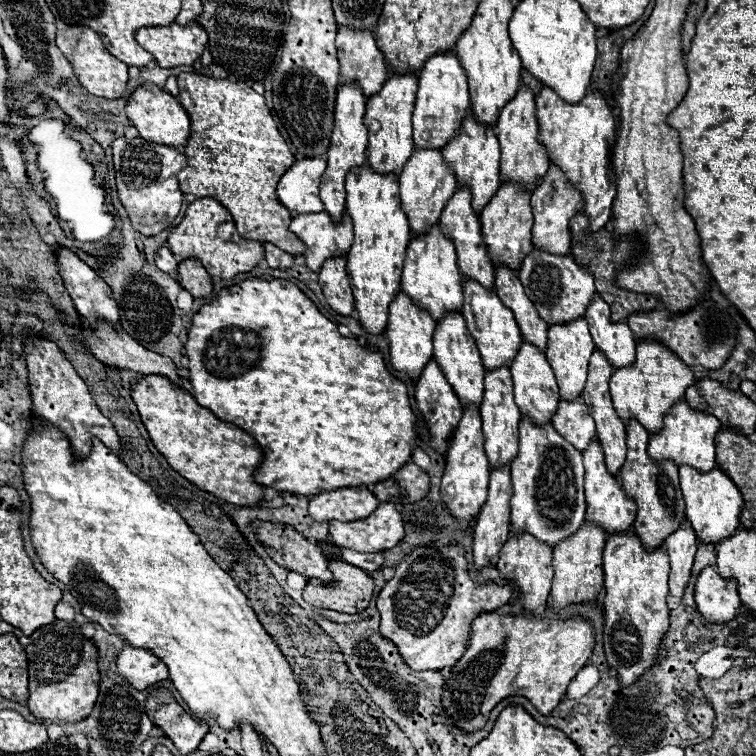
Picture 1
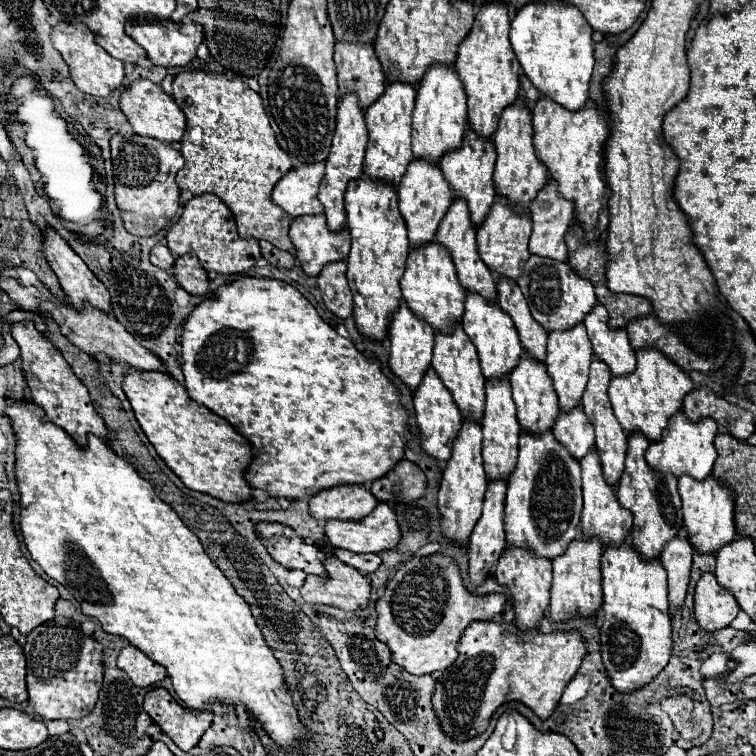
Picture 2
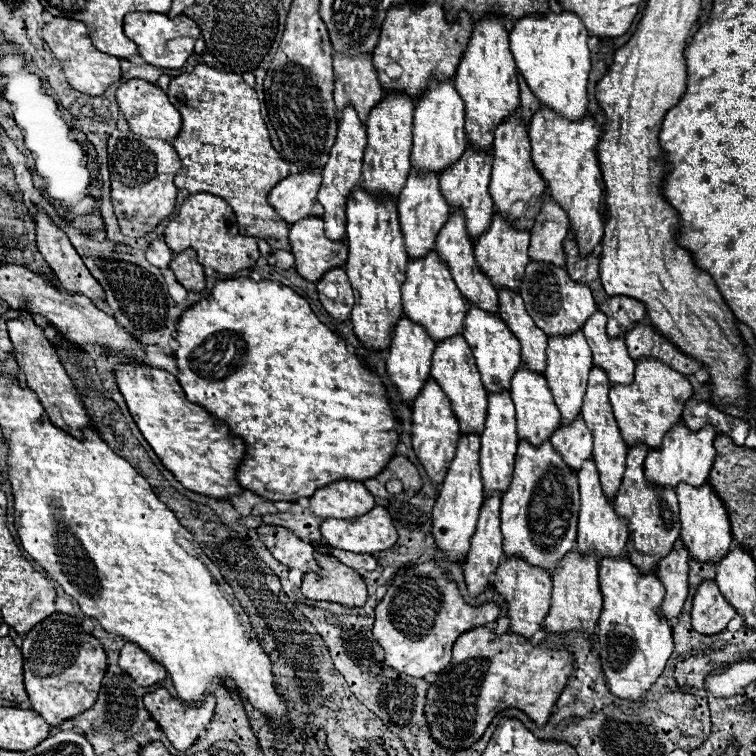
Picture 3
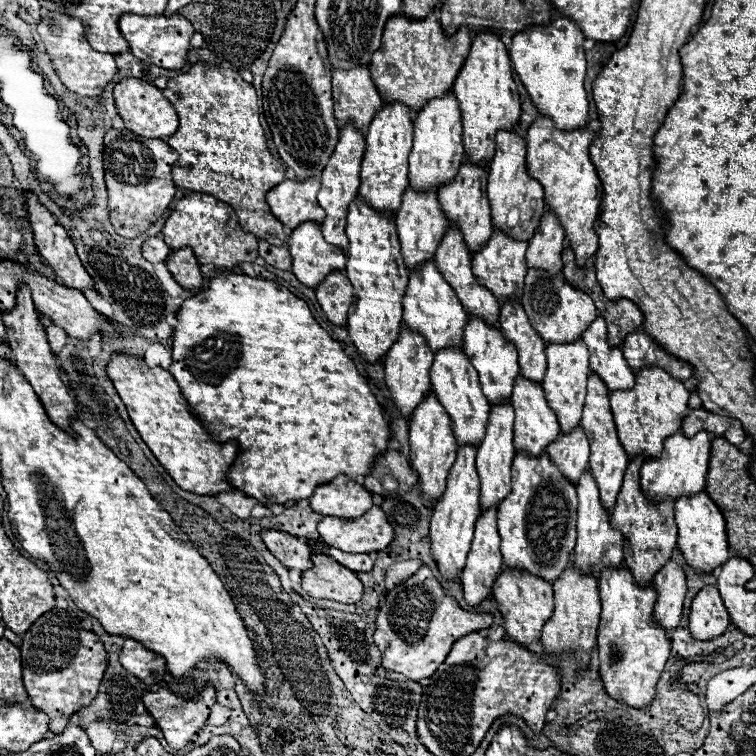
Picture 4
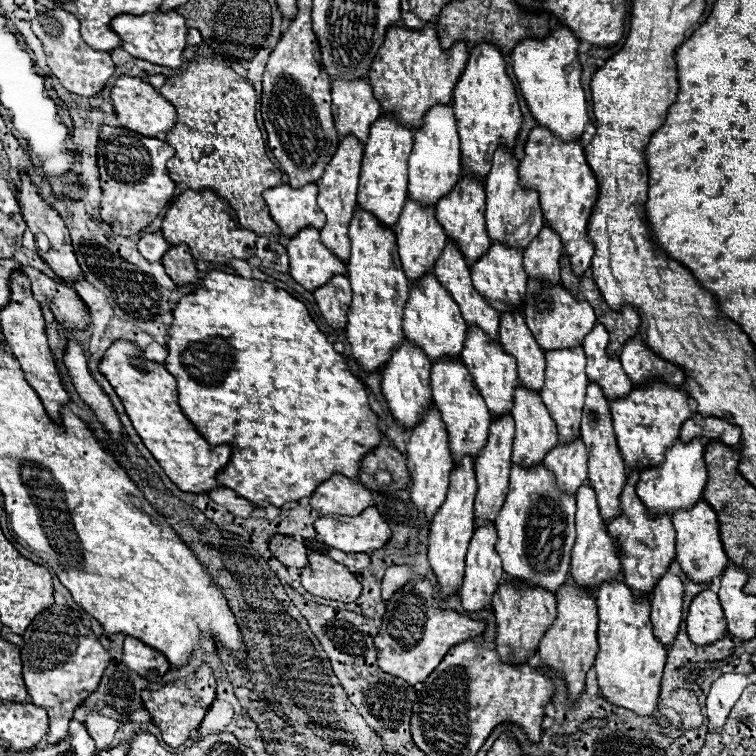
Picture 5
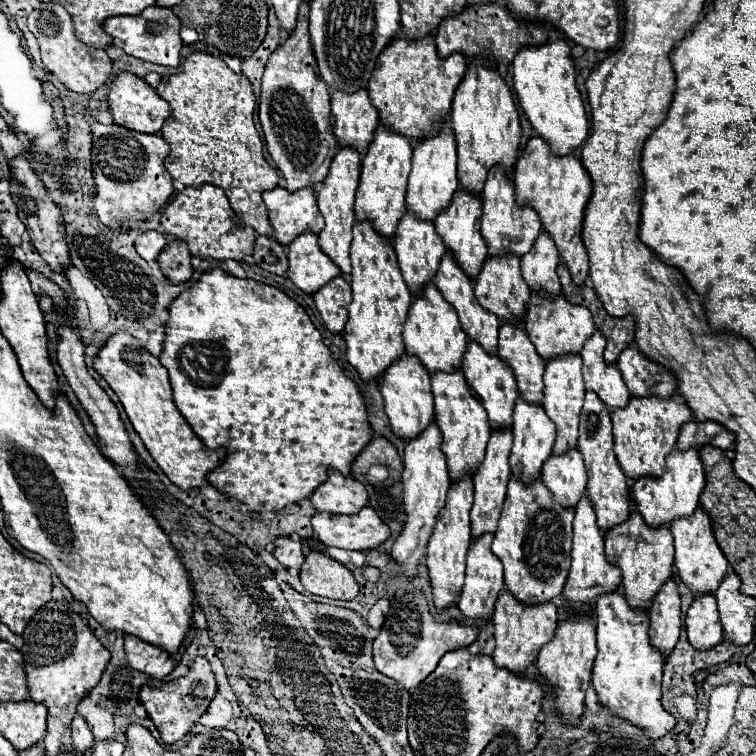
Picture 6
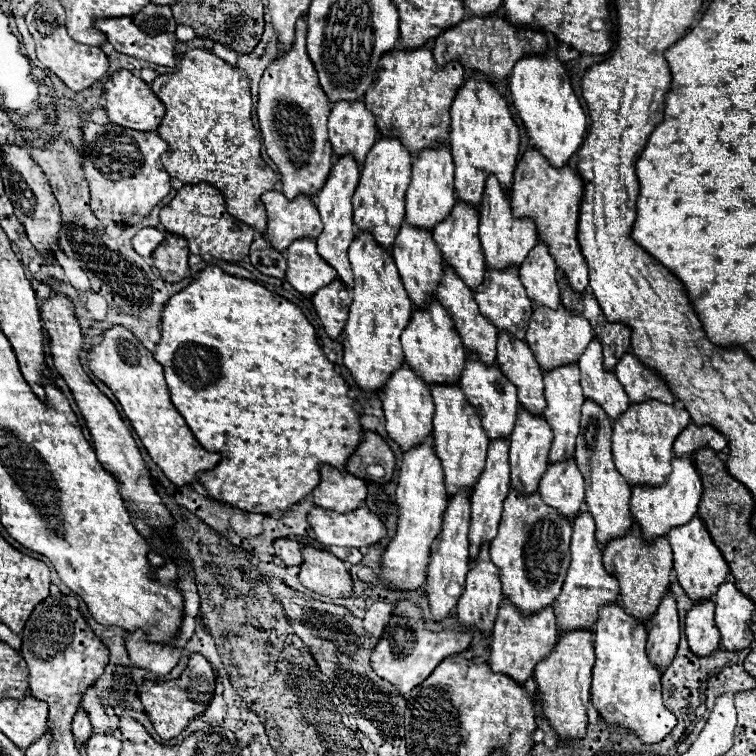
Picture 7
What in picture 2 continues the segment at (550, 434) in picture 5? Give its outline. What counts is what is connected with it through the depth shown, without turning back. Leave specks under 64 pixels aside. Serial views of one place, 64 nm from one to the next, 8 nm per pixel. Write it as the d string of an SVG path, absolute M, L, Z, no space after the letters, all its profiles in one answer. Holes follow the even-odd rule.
M524 354L518 362L518 366L510 374L510 386L512 386L512 396L516 402L518 422L520 422L522 432L530 432L530 434L548 432L554 426L554 422L560 414L560 408L558 408L558 398L556 398L552 380L546 372L546 364L540 364L536 360L532 360L528 354Z

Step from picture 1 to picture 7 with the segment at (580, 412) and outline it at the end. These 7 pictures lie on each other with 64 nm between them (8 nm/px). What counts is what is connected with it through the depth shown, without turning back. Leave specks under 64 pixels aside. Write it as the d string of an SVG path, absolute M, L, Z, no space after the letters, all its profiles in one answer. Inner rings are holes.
M574 460L550 464L538 488L546 506L556 508L560 516L574 522L584 502L584 480Z

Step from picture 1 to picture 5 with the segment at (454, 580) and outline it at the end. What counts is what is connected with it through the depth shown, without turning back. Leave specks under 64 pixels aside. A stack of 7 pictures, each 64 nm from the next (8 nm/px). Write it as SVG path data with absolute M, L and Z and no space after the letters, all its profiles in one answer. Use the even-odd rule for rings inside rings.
M428 580L412 582L400 588L386 604L382 626L374 638L378 652L378 666L386 674L406 680L410 686L424 682L428 674L440 664L444 654L470 638L476 638L484 630L484 622L470 620L452 610L440 610L434 596L434 588Z

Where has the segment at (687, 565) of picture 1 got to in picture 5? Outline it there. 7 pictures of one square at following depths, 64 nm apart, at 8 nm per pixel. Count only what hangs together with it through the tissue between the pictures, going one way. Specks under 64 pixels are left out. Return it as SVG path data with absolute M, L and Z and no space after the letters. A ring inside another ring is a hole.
M668 570L668 574L664 574L662 580L656 584L654 596L650 598L652 630L658 642L666 648L670 648L678 636L678 628L682 622L682 596L684 588L680 578L674 570Z

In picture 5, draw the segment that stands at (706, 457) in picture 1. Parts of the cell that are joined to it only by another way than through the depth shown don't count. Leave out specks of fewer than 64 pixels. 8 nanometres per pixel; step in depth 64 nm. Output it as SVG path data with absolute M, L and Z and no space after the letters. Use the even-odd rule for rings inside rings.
M696 438L688 444L682 444L676 440L672 448L666 452L666 460L658 468L648 468L640 472L640 480L636 484L636 494L640 496L642 504L646 506L650 516L662 516L662 514L672 514L678 510L688 510L692 508L706 486L706 464L704 464L704 438Z

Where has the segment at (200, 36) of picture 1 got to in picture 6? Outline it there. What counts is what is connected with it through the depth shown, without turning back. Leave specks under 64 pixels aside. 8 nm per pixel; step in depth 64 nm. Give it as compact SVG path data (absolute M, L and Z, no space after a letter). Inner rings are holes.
M150 6L138 16L114 16L102 22L102 28L112 36L112 44L126 54L140 58L144 62L160 64L160 66L170 66L176 68L180 64L180 20L172 14L170 8L160 8L160 6Z

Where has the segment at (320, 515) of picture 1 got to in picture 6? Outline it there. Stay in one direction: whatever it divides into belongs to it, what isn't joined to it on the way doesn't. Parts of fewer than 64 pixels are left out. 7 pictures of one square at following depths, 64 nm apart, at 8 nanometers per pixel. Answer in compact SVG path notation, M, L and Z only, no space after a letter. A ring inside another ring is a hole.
M328 468L328 478L310 496L318 512L330 514L356 514L368 504L368 490L352 476L342 476L338 470Z

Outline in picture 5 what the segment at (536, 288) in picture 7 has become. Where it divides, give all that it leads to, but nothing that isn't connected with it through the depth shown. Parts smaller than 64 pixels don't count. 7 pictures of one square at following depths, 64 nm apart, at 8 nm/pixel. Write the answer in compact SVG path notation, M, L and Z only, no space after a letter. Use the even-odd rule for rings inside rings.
M548 226L540 230L540 234L530 242L524 250L524 270L530 278L548 280L552 286L560 282L560 266L558 260L562 256L560 236Z

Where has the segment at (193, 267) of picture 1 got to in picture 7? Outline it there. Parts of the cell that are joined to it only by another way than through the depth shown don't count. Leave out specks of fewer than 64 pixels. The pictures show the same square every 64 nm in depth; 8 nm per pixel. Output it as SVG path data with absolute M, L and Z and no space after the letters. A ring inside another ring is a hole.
M166 236L166 240L154 250L152 264L166 282L180 282L188 276L188 246L180 236Z

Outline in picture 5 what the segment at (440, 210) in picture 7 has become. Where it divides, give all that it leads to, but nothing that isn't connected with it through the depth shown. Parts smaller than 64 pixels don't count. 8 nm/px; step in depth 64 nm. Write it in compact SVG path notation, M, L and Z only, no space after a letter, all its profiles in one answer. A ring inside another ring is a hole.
M450 104L434 106L424 116L424 126L414 132L414 150L408 160L408 176L408 198L422 202L424 206L436 206L438 200L456 186L460 178L460 140Z

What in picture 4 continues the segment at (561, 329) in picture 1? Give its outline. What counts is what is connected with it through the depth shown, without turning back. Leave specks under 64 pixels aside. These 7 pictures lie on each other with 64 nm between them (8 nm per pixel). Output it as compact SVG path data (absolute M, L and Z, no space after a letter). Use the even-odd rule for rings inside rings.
M576 340L572 344L550 344L546 346L546 358L548 358L548 370L542 382L546 402L554 410L558 422L560 422L560 432L570 434L572 428L580 426L580 410L584 406L586 398L586 380L590 376L588 370L588 348L584 346L582 340Z

